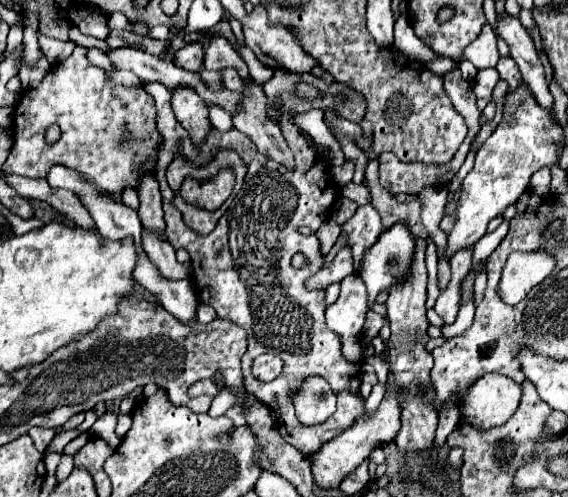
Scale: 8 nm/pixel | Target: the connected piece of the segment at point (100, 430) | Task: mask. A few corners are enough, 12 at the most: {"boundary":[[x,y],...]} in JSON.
{"boundary":[[107,412],[93,424],[91,434],[117,450],[123,438],[115,434],[117,416]]}

